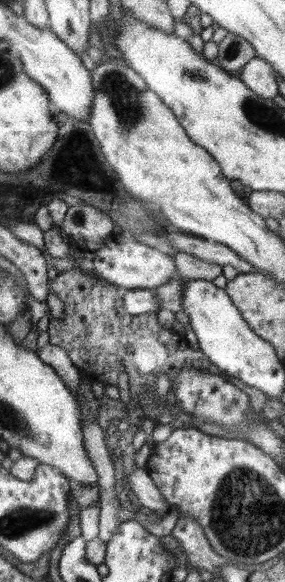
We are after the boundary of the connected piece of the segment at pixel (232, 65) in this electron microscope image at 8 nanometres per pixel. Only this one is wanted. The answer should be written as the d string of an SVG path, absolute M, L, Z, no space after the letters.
M227 33L226 37L218 44L217 66L221 66L228 74L238 74L243 67L256 57L256 50L237 34Z

